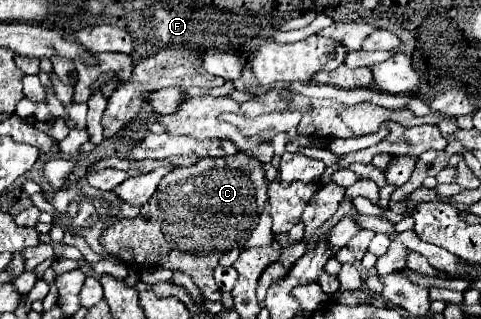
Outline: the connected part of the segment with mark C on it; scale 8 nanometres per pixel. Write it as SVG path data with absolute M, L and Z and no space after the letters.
M245 154L225 158L201 158L195 166L175 168L167 176L163 176L151 200L139 210L139 214L135 218L123 218L105 228L101 232L99 242L109 256L121 260L129 270L137 274L143 274L151 268L165 268L165 270L179 268L179 272L187 272L207 300L219 302L221 290L215 284L213 270L225 252L241 248L243 242L247 242L247 238L259 224L265 200L267 200L267 180L263 174L263 164L259 160Z

